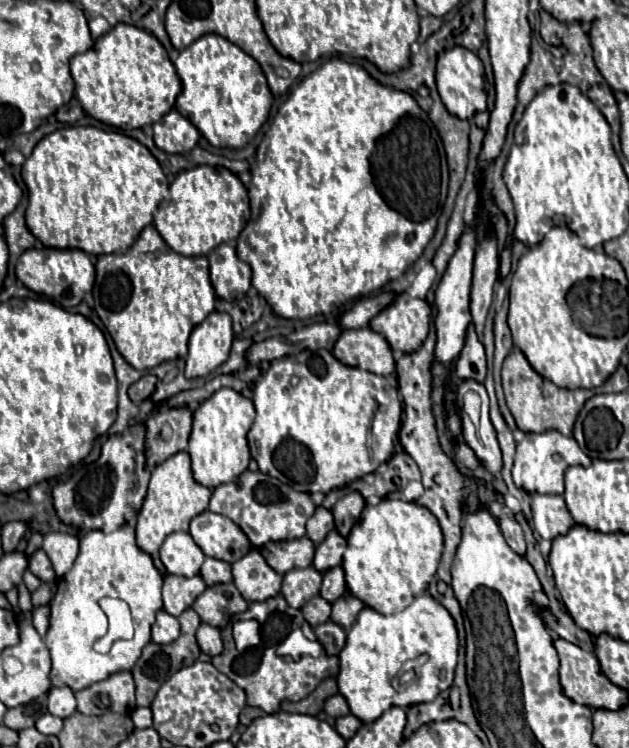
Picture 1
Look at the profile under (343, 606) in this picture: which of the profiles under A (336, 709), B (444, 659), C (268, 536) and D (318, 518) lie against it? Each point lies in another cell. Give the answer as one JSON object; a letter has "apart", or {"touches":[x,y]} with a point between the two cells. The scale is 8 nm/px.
{"A":"apart","B":{"touches":[356,618]},"C":"apart","D":"apart"}

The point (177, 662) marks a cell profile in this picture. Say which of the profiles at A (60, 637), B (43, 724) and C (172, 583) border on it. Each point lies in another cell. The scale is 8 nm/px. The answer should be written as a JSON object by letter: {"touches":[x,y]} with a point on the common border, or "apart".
{"A":{"touches":[140,654]},"B":"apart","C":{"touches":[185,610]}}

